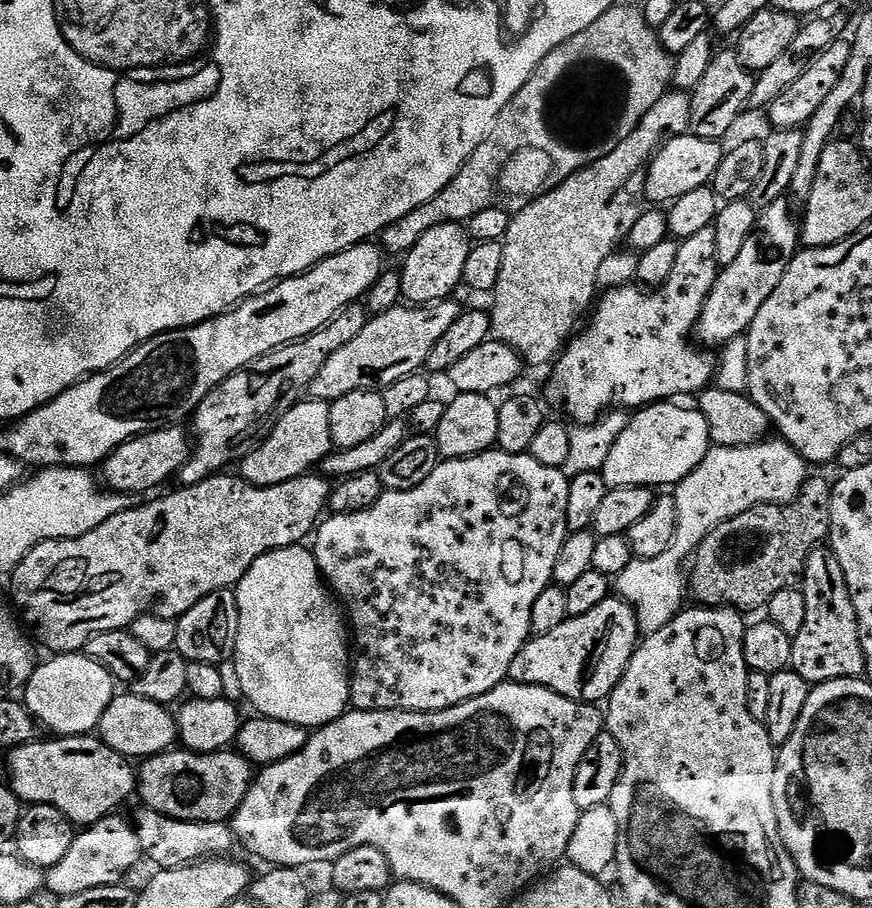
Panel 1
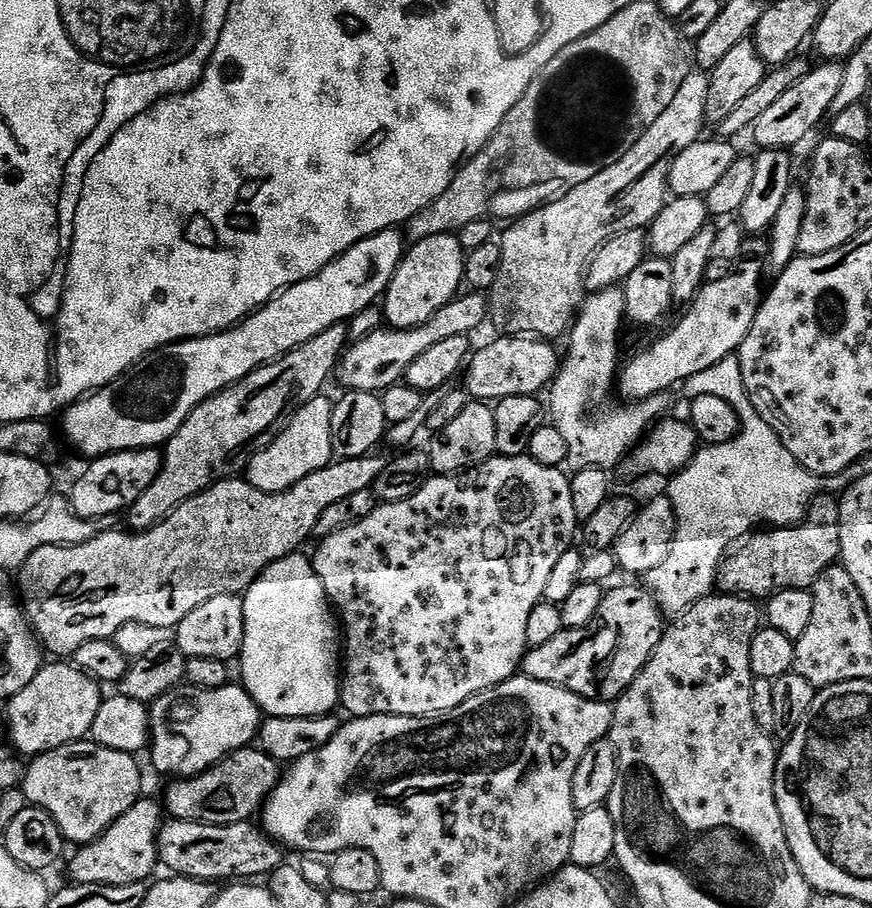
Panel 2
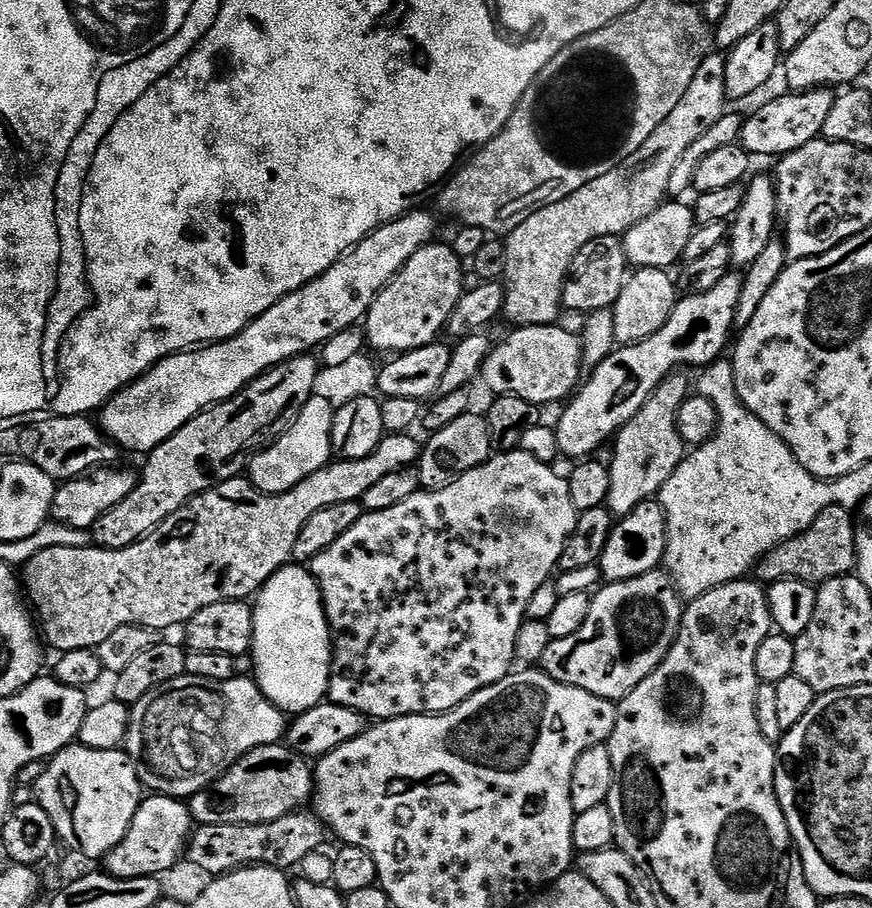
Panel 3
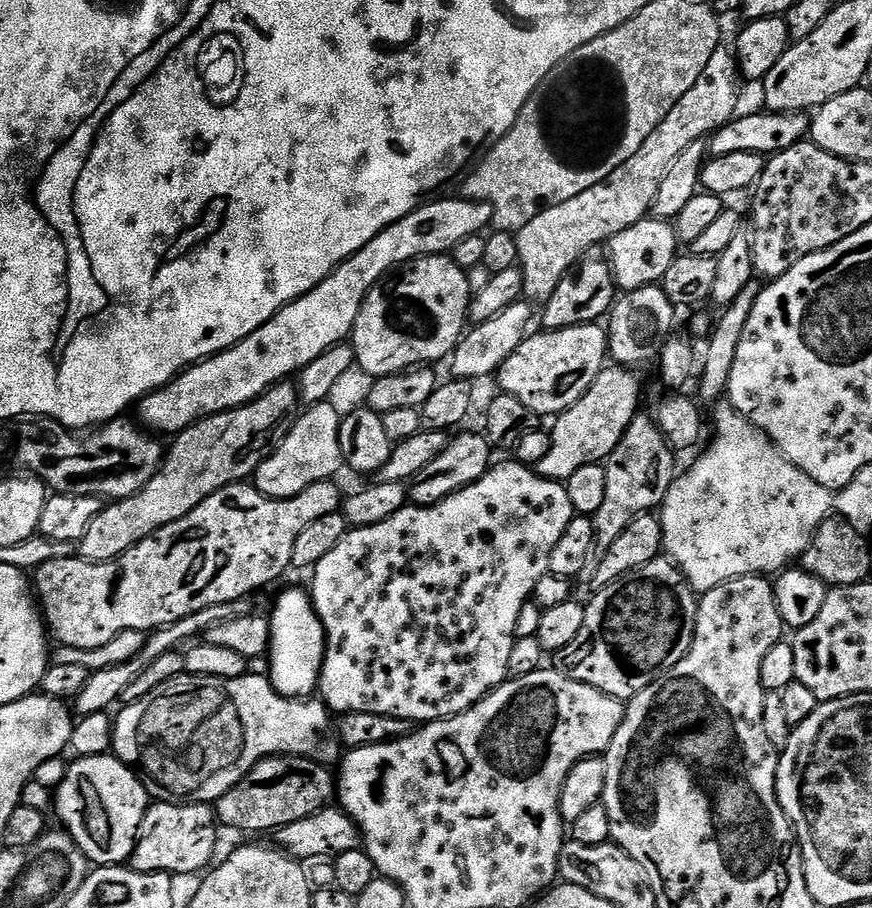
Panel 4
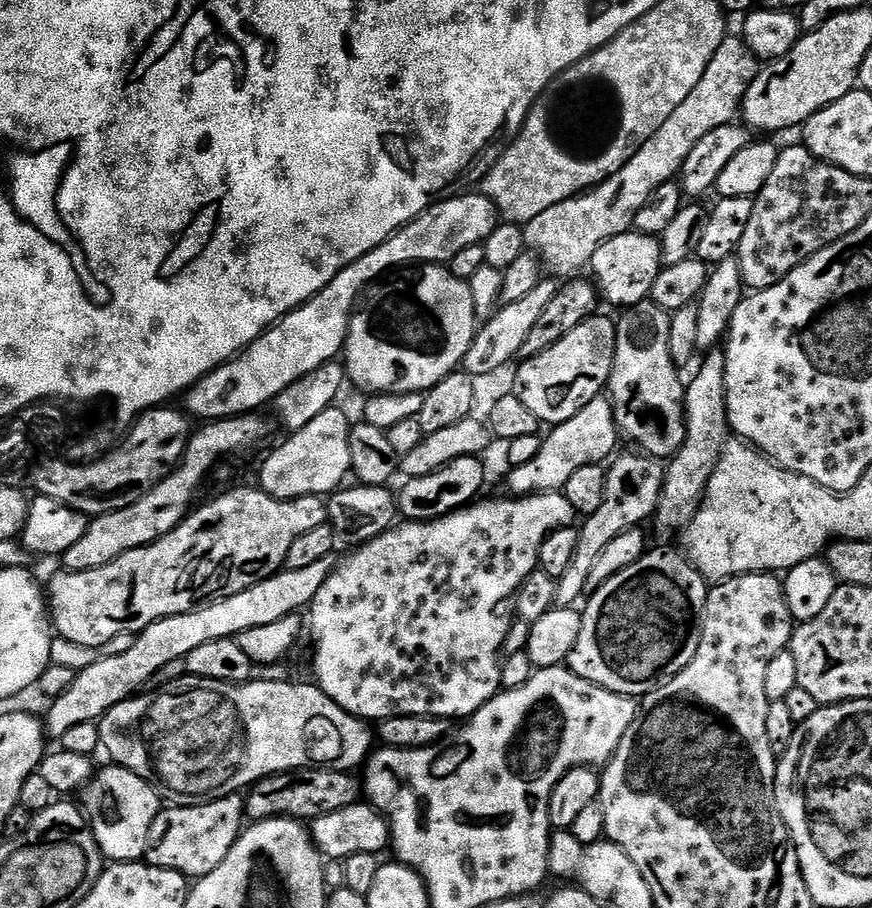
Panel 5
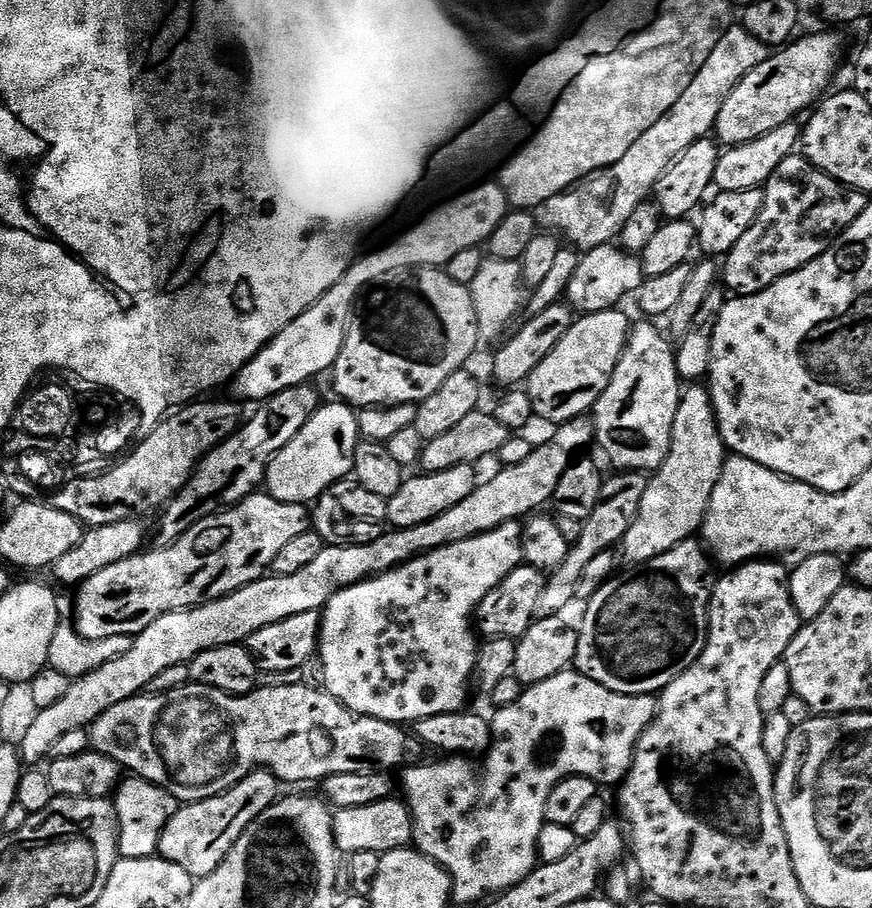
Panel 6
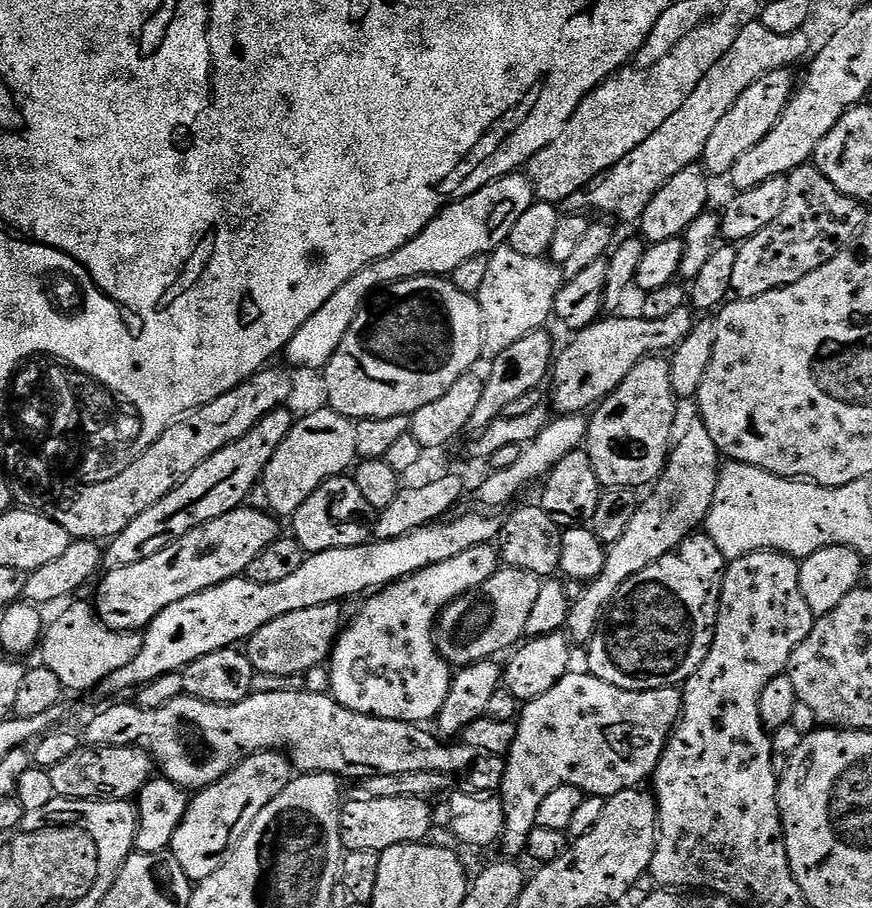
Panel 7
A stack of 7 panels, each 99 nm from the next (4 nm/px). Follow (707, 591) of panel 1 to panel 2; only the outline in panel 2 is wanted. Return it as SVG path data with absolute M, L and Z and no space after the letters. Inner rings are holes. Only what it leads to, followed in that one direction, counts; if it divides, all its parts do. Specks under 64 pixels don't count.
M834 495L814 498L808 515L788 528L757 530L725 556L716 583L721 593L745 598L767 598L782 590L811 589L822 570L840 559L840 501Z

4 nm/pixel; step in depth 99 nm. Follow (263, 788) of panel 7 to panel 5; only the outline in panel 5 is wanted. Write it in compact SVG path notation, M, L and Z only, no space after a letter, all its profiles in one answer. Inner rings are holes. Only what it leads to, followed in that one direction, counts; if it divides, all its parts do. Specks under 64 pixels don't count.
M240 794L189 808L165 807L154 818L154 826L150 826L144 860L150 866L181 872L189 878L205 876L230 854L245 824L246 800Z

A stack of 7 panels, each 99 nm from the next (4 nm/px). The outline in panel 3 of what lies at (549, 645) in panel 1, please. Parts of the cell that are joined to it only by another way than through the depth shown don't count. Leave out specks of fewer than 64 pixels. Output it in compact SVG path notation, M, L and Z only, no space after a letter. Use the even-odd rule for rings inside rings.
M664 570L647 572L626 582L605 583L592 596L590 614L586 614L586 622L579 630L570 638L553 639L546 646L542 671L559 684L619 702L638 682L650 678L666 658L676 641L685 607L672 577Z

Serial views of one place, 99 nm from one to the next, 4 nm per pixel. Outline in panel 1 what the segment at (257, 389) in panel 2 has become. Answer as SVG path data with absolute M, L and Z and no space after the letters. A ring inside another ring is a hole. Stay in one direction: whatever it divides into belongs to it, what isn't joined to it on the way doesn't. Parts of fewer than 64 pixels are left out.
M363 303L346 306L326 326L314 334L304 336L285 348L275 348L270 354L258 358L253 364L226 378L196 407L191 417L191 435L194 437L192 455L181 466L178 480L181 485L197 484L211 476L219 476L231 466L239 465L255 448L262 446L266 438L278 426L278 422L300 403L302 397L311 389L318 370L326 366L330 354L342 350L352 339L362 334L370 319Z

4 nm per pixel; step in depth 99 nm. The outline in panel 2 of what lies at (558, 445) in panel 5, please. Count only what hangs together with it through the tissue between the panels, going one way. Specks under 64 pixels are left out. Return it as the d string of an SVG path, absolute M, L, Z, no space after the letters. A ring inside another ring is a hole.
M745 263L743 266L736 269L732 275L722 278L722 282L714 282L713 284L705 283L704 287L692 297L690 303L687 305L688 313L669 330L665 336L660 336L652 345L649 346L645 352L640 352L628 365L625 363L623 367L619 369L618 372L618 396L620 392L621 401L624 402L641 402L640 400L648 400L651 396L656 396L659 392L664 392L667 388L672 388L675 386L683 385L685 380L688 380L694 374L702 374L702 370L710 370L710 366L715 366L717 362L722 362L722 358L739 353L742 342L746 338L746 334L750 334L750 326L754 326L754 318L758 314L760 309L760 302L762 299L762 288L760 292L760 268L756 264Z

